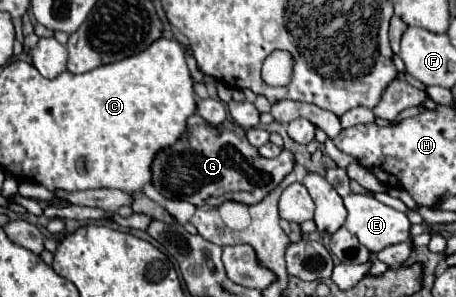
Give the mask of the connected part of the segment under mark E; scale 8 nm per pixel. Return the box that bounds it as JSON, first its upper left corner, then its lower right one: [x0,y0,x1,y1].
[344,193,410,253]

